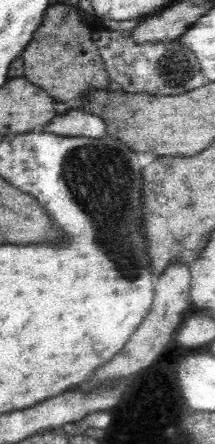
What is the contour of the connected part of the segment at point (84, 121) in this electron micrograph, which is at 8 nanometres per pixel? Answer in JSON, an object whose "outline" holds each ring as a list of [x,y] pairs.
{"outline":[[[69,109],[63,115],[54,116],[50,124],[44,124],[39,130],[58,136],[86,137],[89,139],[106,136],[103,120],[99,116],[80,109]]]}

